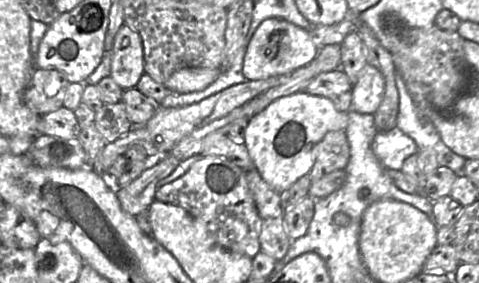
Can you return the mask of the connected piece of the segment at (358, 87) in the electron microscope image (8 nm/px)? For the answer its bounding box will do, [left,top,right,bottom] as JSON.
[351,64,385,114]

